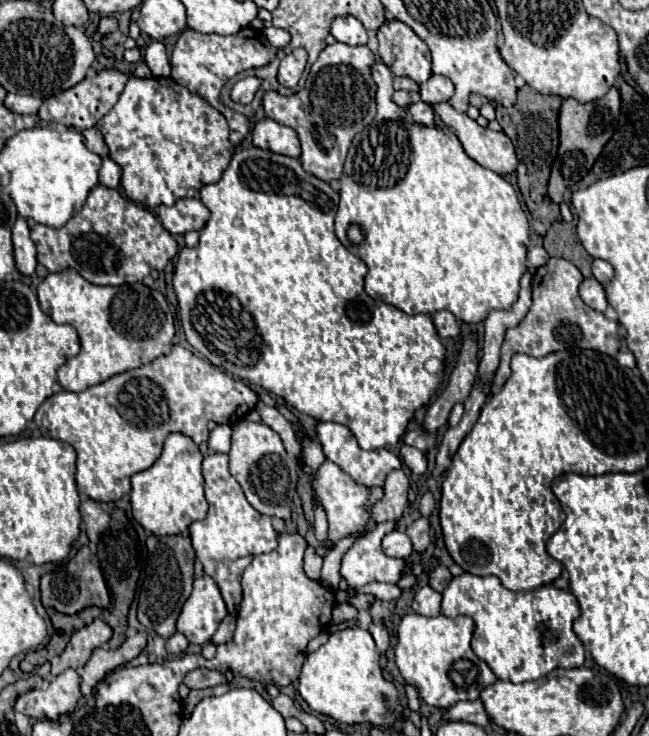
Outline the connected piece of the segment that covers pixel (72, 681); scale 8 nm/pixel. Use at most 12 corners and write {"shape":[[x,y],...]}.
{"shape":[[67,669],[47,689],[23,693],[15,711],[35,719],[73,713],[79,673]]}

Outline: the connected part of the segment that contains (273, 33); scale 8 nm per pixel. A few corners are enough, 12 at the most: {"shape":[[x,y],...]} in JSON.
{"shape":[[267,27],[269,43],[277,49],[289,43],[289,33]]}

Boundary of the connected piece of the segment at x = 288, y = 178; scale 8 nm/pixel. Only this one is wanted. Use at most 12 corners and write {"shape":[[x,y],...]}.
{"shape":[[237,151],[175,287],[213,365],[393,449],[429,315],[365,293],[339,193]]}

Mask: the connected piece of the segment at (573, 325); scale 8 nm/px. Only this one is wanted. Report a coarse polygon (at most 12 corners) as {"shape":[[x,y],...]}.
{"shape":[[565,259],[535,271],[533,305],[507,329],[495,389],[511,357],[579,347],[615,357],[617,323],[579,297]]}

